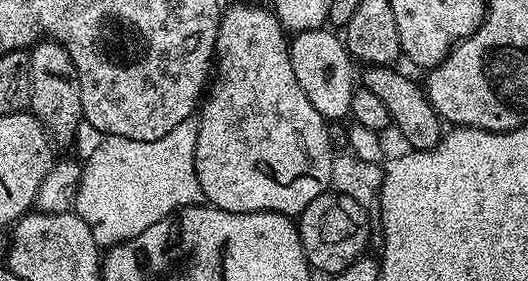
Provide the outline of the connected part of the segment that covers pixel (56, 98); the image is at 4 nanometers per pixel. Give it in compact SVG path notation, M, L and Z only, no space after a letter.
M44 40L35 43L29 50L31 56L31 85L30 113L43 125L47 137L56 147L67 146L75 138L79 130L79 122L84 121L83 105L81 104L81 84L75 71L69 52L54 40Z

